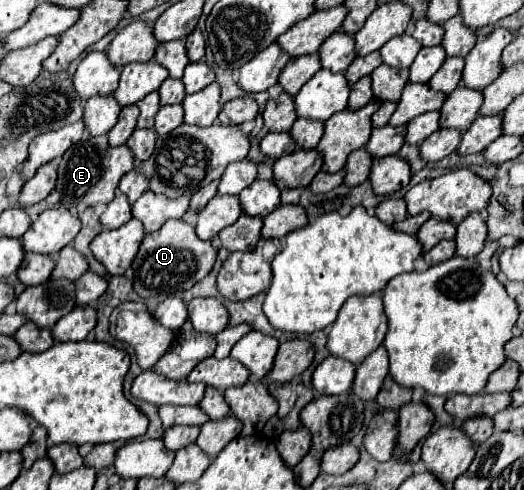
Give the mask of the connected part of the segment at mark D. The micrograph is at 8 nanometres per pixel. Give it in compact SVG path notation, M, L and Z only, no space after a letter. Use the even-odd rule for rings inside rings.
M169 219L163 227L151 235L145 235L135 259L133 259L133 289L141 299L149 297L173 297L199 283L213 267L217 249L211 241L201 241L195 235L195 227L181 219Z

